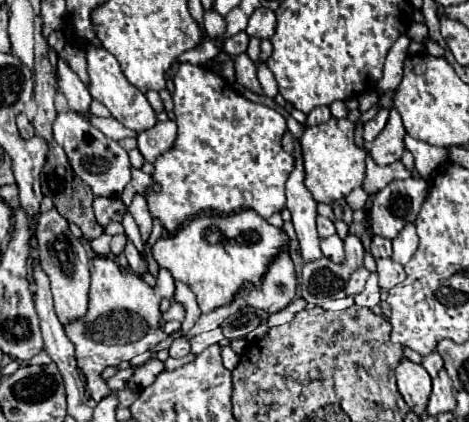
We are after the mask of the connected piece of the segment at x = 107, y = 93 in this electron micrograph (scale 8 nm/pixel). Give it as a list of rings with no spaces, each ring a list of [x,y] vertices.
[[[87,47],[87,71],[89,71],[89,77],[91,77],[89,93],[93,95],[93,99],[103,103],[119,123],[123,123],[125,127],[129,127],[137,133],[143,133],[143,131],[155,127],[157,113],[149,105],[145,93],[139,91],[135,85],[131,85],[127,81],[127,77],[121,73],[121,67],[119,67],[117,59],[107,49]]]

